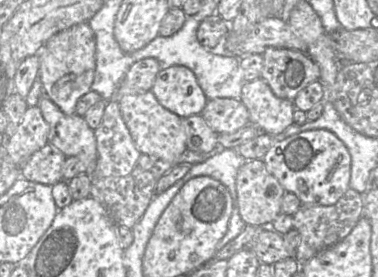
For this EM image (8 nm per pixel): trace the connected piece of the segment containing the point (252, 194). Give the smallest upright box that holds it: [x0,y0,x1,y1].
[236,159,286,227]

